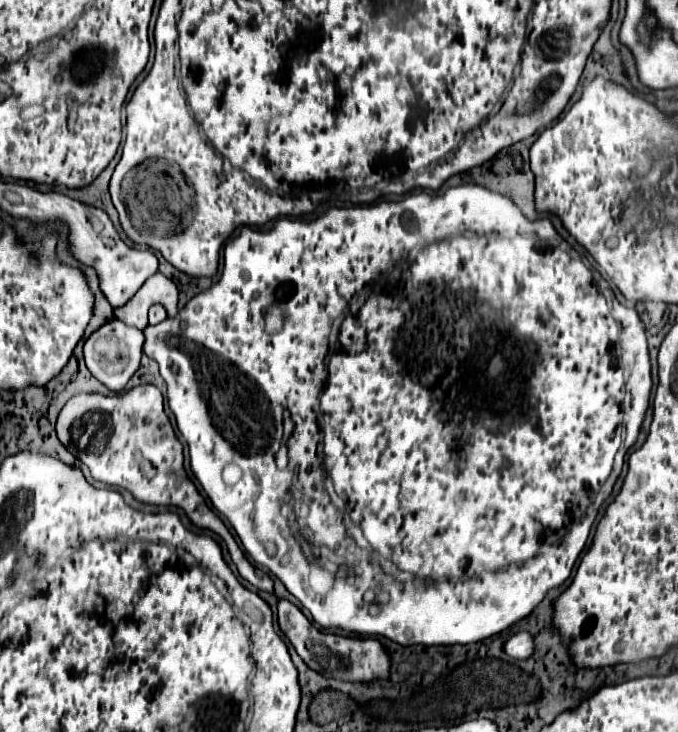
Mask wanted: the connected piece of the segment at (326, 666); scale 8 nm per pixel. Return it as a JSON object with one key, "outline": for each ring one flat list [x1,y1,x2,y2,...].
{"outline":[[289,600,279,602,279,628,289,638,289,642,295,646,303,662,325,678,337,678,343,682,371,682,371,680,389,678,391,658,381,646,381,642,375,638,347,638,347,636,321,632]]}

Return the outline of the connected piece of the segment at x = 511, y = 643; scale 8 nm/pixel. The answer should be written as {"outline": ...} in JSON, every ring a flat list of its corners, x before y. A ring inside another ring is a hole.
{"outline":[[527,630,517,632,517,634,511,636,504,645,505,652,507,652,511,658,517,658,517,660,527,660,529,656,533,656,535,648,537,648,535,638,533,638,533,634,527,632]]}

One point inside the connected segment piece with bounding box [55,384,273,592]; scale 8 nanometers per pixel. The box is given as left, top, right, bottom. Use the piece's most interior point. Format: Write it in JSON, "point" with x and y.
{"point":[135,448]}

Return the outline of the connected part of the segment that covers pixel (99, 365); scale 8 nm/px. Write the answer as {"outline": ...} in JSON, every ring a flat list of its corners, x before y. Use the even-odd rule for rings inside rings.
{"outline":[[115,318,87,338,83,346,83,356,85,356,85,364,91,370,91,374,97,376,103,384,105,380,129,380,139,366,141,346,143,346,143,334,137,328,128,326,125,322]]}

